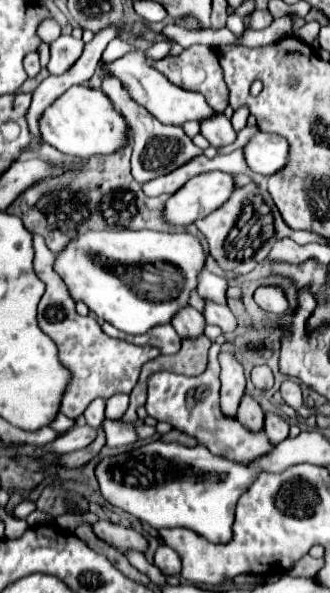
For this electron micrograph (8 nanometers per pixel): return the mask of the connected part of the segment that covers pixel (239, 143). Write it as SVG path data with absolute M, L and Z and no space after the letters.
M256 125L244 127L240 132L237 133L237 138L235 142L229 147L225 146L218 148L218 153L228 154L238 148L243 148L246 145L246 143L248 143L248 141L250 140L250 137L252 137L252 135L256 133L256 131L258 131L258 127Z

